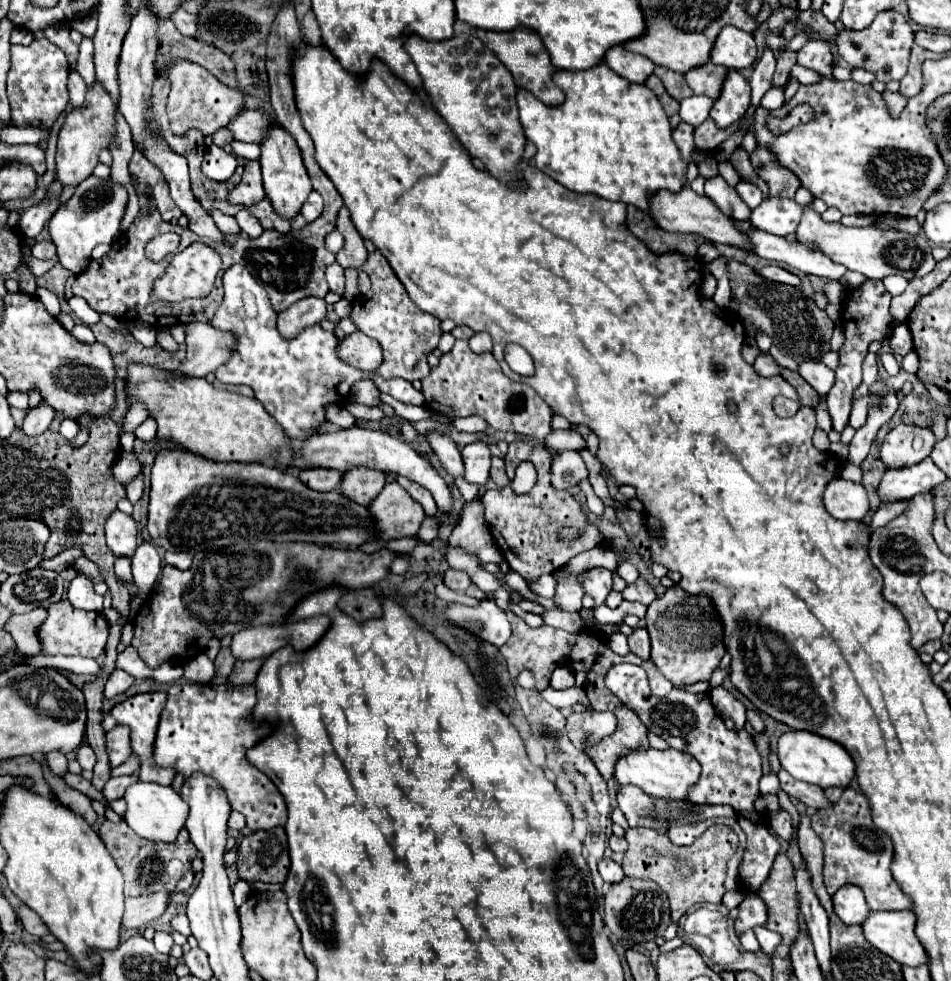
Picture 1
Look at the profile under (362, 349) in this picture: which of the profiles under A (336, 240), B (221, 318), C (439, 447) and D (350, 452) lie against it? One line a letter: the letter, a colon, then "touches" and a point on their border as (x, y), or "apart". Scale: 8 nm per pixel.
A: apart
B: touches (349, 363)
C: apart
D: apart

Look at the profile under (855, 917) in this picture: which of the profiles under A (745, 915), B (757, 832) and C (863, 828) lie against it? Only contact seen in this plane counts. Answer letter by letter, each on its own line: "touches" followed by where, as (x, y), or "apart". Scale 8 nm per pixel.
A: apart
B: apart
C: touches (860, 888)

